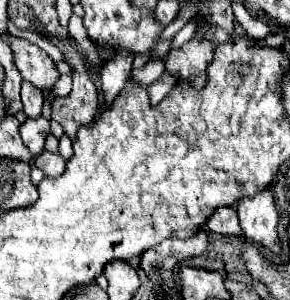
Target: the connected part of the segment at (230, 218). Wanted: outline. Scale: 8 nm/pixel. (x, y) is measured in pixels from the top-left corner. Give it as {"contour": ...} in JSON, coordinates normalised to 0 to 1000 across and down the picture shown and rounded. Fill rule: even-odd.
{"contour":[[[755,690],[734,723],[714,737],[721,770],[762,777],[762,783],[797,783],[797,790],[831,790],[838,763],[824,757],[817,703],[803,690]]]}

